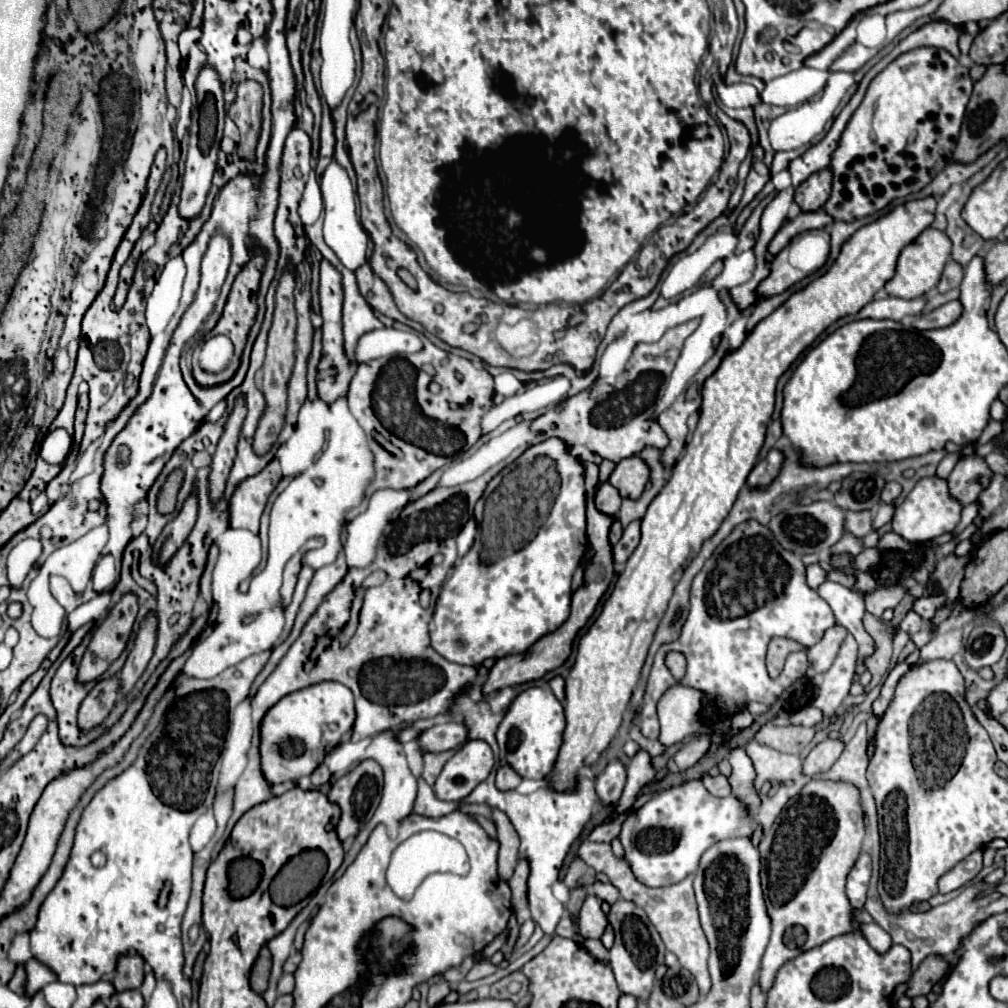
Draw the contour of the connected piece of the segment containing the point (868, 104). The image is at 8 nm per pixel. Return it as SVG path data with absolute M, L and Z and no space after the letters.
M916 48L888 64L870 82L862 104L852 114L838 148L832 154L832 192L824 204L824 212L834 220L852 222L872 216L874 212L886 208L892 200L920 192L928 186L932 178L952 160L970 94L972 80L968 76L968 68L960 66L946 50Z

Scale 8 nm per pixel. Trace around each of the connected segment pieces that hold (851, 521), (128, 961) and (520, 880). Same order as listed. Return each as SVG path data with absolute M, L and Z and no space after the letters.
M846 512L846 520L844 520L844 530L846 532L850 532L850 534L854 534L858 540L862 540L868 532L872 532L872 516L870 516L870 512L860 512L860 514L856 514L856 512Z
M126 954L120 956L116 976L114 976L114 988L116 992L124 990L136 990L142 986L144 980L144 960L138 954Z
M520 860L516 866L514 876L508 880L510 888L512 888L512 906L514 910L522 910L528 906L528 876L530 876L530 866L528 860Z

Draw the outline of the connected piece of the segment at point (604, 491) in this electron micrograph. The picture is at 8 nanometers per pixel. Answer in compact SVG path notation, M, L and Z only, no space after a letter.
M604 482L600 486L600 490L596 492L596 498L594 498L594 506L602 512L602 514L608 514L608 516L614 516L618 514L620 510L620 494L616 494L616 488L614 486L608 486L608 482Z

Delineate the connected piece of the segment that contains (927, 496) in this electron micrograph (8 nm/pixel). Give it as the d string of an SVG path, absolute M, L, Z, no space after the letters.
M936 476L920 480L914 490L906 496L904 504L900 504L892 518L892 528L896 534L910 542L926 542L930 538L936 538L940 534L952 532L954 526L960 522L960 510L962 506L956 506L952 498L948 498L948 486L944 486L946 480L940 480Z

